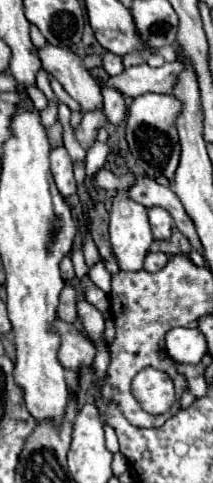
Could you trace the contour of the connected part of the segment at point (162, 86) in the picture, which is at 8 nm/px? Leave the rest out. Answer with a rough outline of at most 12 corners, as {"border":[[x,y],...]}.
{"border":[[185,64],[161,68],[131,66],[107,86],[137,98],[147,92],[171,94]]}

